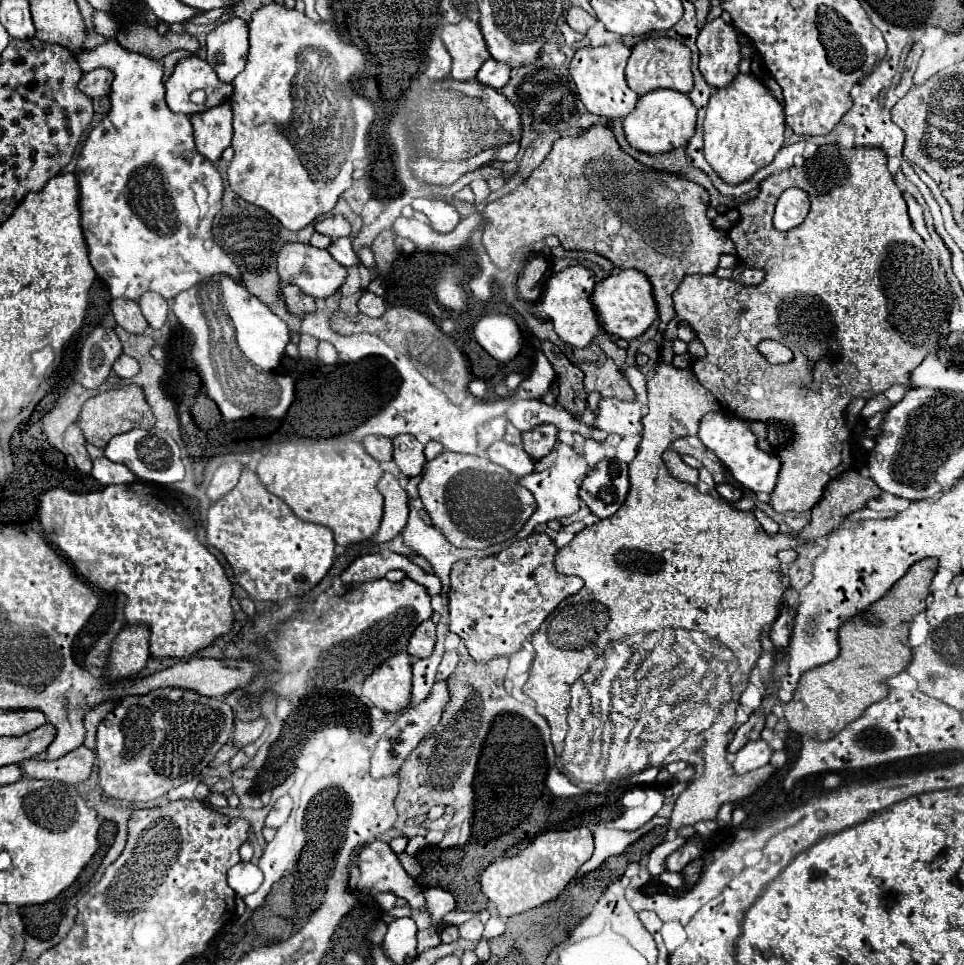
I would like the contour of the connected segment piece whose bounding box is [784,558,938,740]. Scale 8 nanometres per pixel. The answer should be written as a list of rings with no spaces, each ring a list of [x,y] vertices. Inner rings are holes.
[[[924,558],[912,564],[908,572],[888,590],[884,600],[876,600],[868,614],[874,618],[852,618],[840,626],[840,656],[812,672],[804,672],[792,700],[784,704],[784,718],[790,730],[810,734],[818,740],[836,736],[842,726],[856,720],[868,706],[886,698],[888,678],[900,674],[910,660],[908,622],[926,608],[928,586],[938,568],[938,560]]]

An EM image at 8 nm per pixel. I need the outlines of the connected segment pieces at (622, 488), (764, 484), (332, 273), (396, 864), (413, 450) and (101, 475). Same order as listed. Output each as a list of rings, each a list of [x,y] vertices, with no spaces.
[[[602,460],[596,464],[594,472],[584,478],[580,486],[580,498],[588,504],[592,514],[604,520],[614,516],[624,504],[628,486],[628,464],[618,460]]]
[[[724,410],[708,412],[700,420],[698,438],[702,440],[702,444],[706,448],[710,448],[724,462],[724,466],[730,470],[734,480],[738,480],[744,488],[748,488],[748,490],[752,490],[756,494],[760,494],[760,492],[770,494],[774,490],[776,480],[778,480],[778,472],[780,472],[780,458],[776,454],[762,452],[756,446],[758,444],[758,436],[752,432],[748,420],[736,418],[734,414],[728,414]]]
[[[294,242],[294,244],[284,244],[280,248],[278,274],[280,274],[280,280],[284,284],[296,284],[302,292],[306,292],[314,298],[330,298],[346,282],[348,270],[340,262],[336,262],[328,250],[318,250],[318,248],[312,248],[310,244]]]
[[[376,840],[364,846],[360,852],[358,868],[360,868],[360,880],[358,880],[360,892],[376,894],[390,890],[396,896],[408,900],[412,908],[426,908],[422,888],[416,884],[414,878],[406,874],[390,844]]]
[[[402,434],[402,436],[396,436],[394,440],[394,462],[398,464],[398,468],[408,476],[418,476],[424,468],[424,446],[414,438],[414,436],[408,436],[408,434]]]
[[[98,458],[92,464],[94,464],[92,476],[100,484],[104,484],[104,486],[110,486],[110,484],[130,484],[130,482],[136,480],[136,476],[124,464],[110,462],[108,458]]]

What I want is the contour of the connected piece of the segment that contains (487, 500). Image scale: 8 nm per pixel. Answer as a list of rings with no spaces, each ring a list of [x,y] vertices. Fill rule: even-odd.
[[[444,452],[426,464],[424,480],[418,486],[432,524],[456,548],[484,550],[512,540],[536,512],[532,492],[518,484],[506,468],[480,456]],[[512,514],[512,516],[510,516]]]

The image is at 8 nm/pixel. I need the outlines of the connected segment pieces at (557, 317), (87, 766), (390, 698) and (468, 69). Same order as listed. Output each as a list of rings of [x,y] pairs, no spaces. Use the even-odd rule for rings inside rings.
[[[568,266],[568,268],[556,272],[548,280],[546,292],[544,292],[544,298],[542,298],[544,312],[554,322],[556,334],[566,344],[572,344],[576,348],[588,346],[594,340],[596,332],[600,330],[598,320],[596,320],[596,314],[594,314],[594,308],[590,304],[592,288],[594,288],[594,272],[590,268],[584,268],[584,266]]]
[[[80,746],[74,752],[68,752],[66,756],[54,762],[48,762],[48,760],[24,760],[22,762],[24,776],[56,780],[56,782],[64,782],[70,786],[88,780],[94,766],[96,766],[96,752],[88,750],[86,746]]]
[[[396,652],[362,682],[362,694],[380,710],[394,712],[410,702],[412,670],[408,652]]]
[[[462,20],[452,26],[444,26],[440,32],[448,54],[452,56],[450,76],[454,80],[476,80],[476,72],[490,58],[480,26],[472,20]]]

